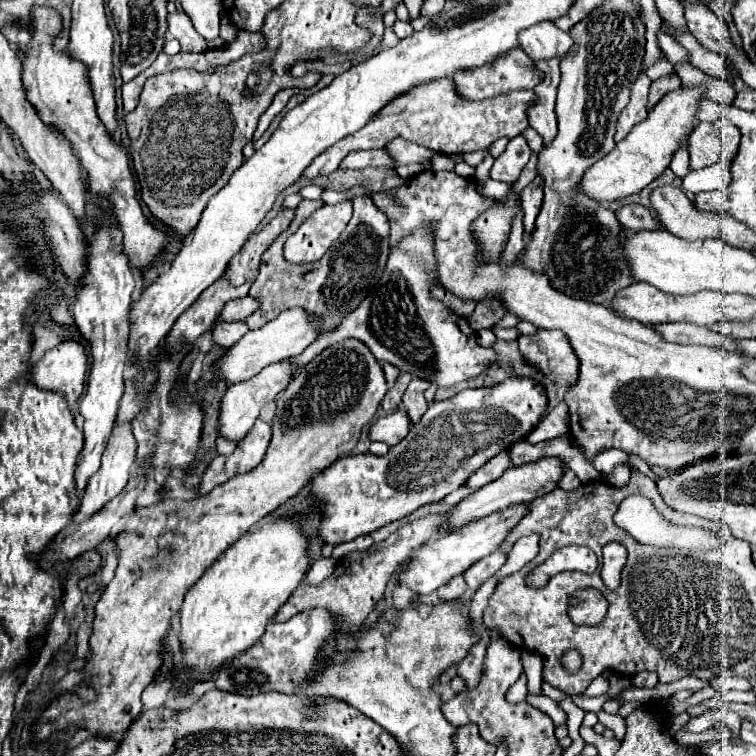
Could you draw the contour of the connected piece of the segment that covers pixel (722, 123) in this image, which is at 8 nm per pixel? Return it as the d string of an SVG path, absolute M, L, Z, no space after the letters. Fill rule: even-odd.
M719 118L713 123L714 133L720 141L721 152L728 161L732 161L737 154L741 133L730 120Z

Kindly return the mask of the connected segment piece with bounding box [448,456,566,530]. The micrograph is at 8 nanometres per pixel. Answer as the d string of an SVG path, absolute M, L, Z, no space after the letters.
M558 456L542 458L538 462L524 464L524 466L518 466L518 468L508 468L498 480L494 480L488 486L482 486L480 490L472 492L470 496L460 500L448 512L448 518L452 518L452 530L458 530L460 526L470 524L472 520L484 518L484 516L488 516L488 514L492 514L496 510L502 510L504 506L510 506L510 504L516 504L516 502L530 502L530 500L538 498L540 494L552 492L558 486L564 470L566 470L566 462L562 458L558 458Z

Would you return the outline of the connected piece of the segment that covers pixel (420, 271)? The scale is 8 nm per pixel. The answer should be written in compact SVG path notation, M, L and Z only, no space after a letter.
M433 226L421 227L404 238L398 250L390 254L378 284L368 292L362 304L344 318L338 330L320 336L302 354L284 362L296 362L296 366L304 368L304 364L326 346L344 338L358 338L372 350L378 362L388 362L400 368L400 372L408 372L416 378L428 378L430 384L442 388L472 380L486 372L498 360L496 350L476 344L476 332L470 324L462 316L450 312L440 300L430 298L428 290L436 284L433 251Z

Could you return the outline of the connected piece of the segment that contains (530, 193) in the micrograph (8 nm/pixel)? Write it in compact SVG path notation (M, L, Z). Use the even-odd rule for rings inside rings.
M536 176L520 194L522 210L524 210L524 232L530 236L534 230L536 216L540 214L542 206L542 180Z

